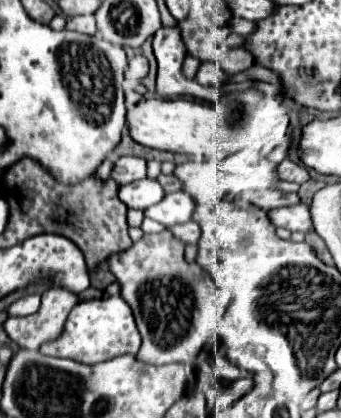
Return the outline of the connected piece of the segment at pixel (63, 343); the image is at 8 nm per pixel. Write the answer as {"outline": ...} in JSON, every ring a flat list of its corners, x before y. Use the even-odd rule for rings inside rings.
{"outline":[[110,296,102,300,78,302,64,324,64,332,54,342,44,342,40,352,46,356,70,358,82,364,98,364,122,354,136,354,140,348,140,332,134,324,130,306,120,296]]}

